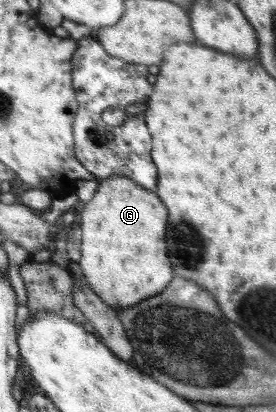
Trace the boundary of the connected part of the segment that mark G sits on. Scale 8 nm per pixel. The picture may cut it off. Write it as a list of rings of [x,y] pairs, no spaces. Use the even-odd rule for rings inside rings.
[[[125,175],[98,180],[91,200],[78,208],[82,227],[81,267],[93,292],[118,312],[159,295],[173,280],[173,268],[165,248],[167,208],[152,190]]]

